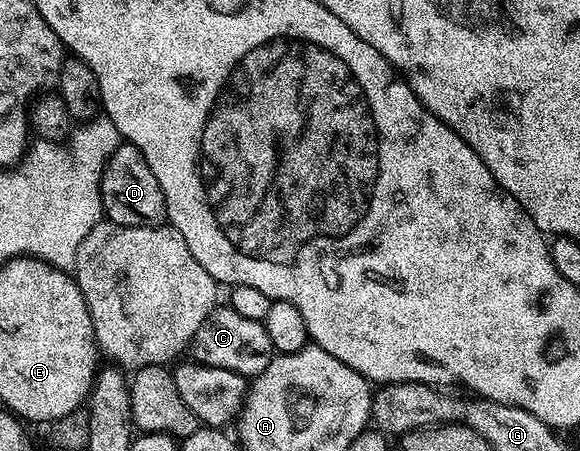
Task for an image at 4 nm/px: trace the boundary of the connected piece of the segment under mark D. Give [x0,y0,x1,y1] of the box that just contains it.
[101,142,167,227]

